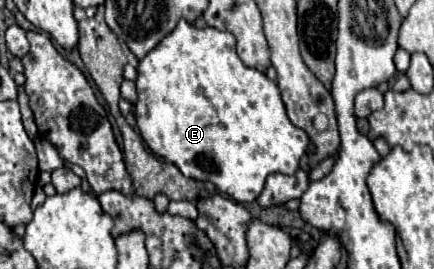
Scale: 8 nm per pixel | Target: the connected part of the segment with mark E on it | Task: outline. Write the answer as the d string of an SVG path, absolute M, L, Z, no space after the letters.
M180 20L174 32L166 34L160 44L138 62L136 88L136 122L150 150L166 162L176 164L184 176L202 182L210 180L236 202L256 200L266 184L266 176L272 172L294 174L310 144L306 132L296 128L286 116L276 82L264 72L242 64L236 54L236 40L230 32L210 26L196 28Z

